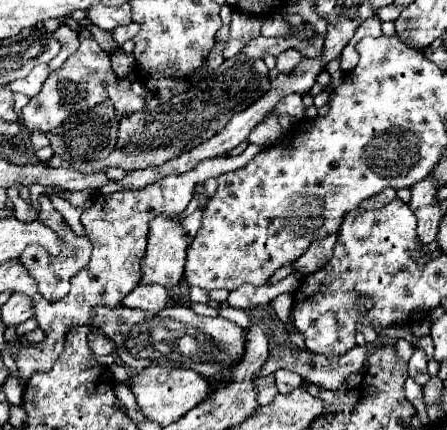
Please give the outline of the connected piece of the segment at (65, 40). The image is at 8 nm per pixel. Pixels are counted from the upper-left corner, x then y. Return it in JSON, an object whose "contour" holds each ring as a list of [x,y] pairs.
{"contour":[[[63,25],[53,32],[53,36],[61,43],[60,54],[58,54],[49,63],[51,70],[58,69],[67,60],[67,58],[75,53],[79,47],[78,31]]]}

